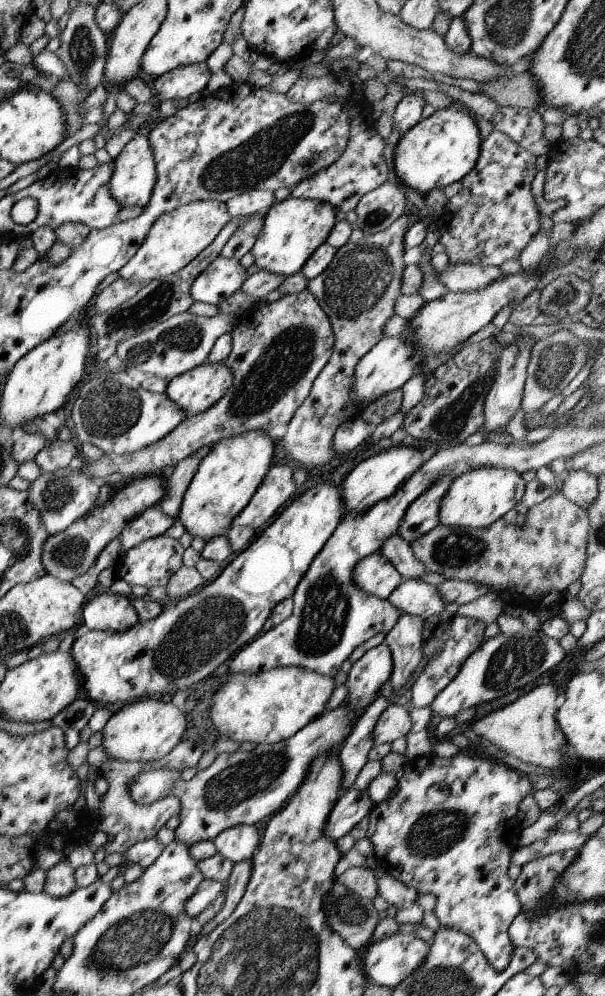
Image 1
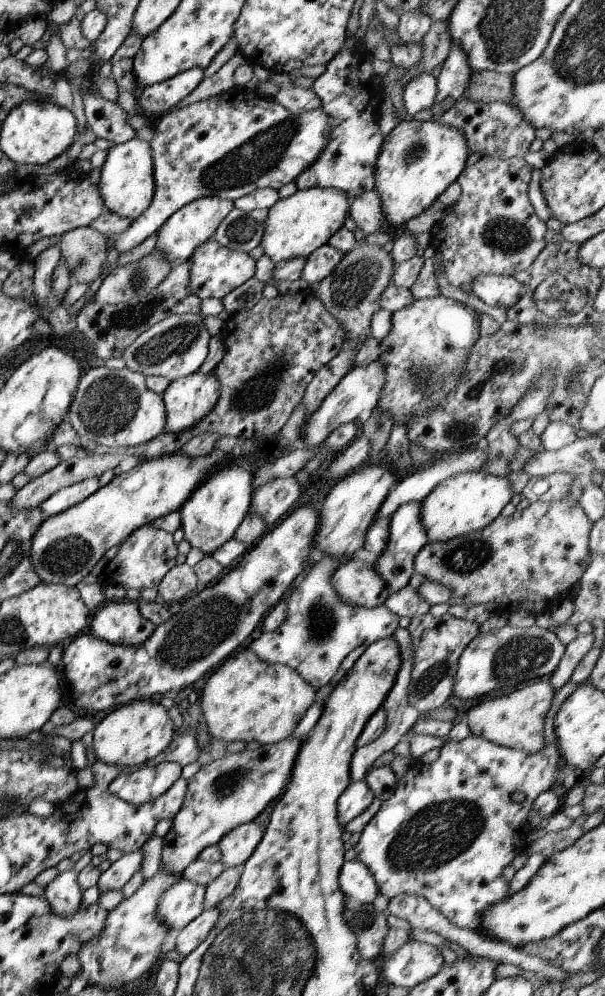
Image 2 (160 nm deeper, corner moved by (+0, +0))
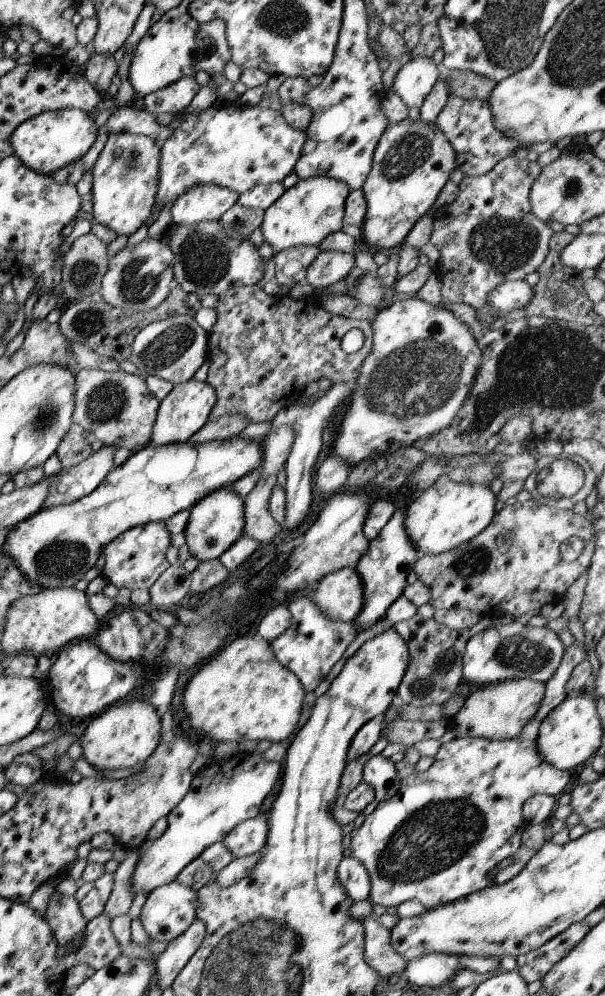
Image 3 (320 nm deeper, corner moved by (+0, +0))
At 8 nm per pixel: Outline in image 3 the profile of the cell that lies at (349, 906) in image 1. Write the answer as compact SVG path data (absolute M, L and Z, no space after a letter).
M373 914L359 922L364 930L363 958L367 966L372 968L381 980L386 980L393 974L402 974L406 960L393 950L390 931L379 925Z

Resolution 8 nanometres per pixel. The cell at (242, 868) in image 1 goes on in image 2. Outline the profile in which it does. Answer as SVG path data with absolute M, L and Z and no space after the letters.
M217 909L203 910L197 918L188 922L175 938L174 949L177 950L177 954L184 957L195 950L209 934L217 917Z

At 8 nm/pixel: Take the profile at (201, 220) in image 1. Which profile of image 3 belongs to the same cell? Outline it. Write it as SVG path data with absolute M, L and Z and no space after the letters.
M198 184L180 194L169 209L172 226L214 221L238 199L237 192L216 184Z

